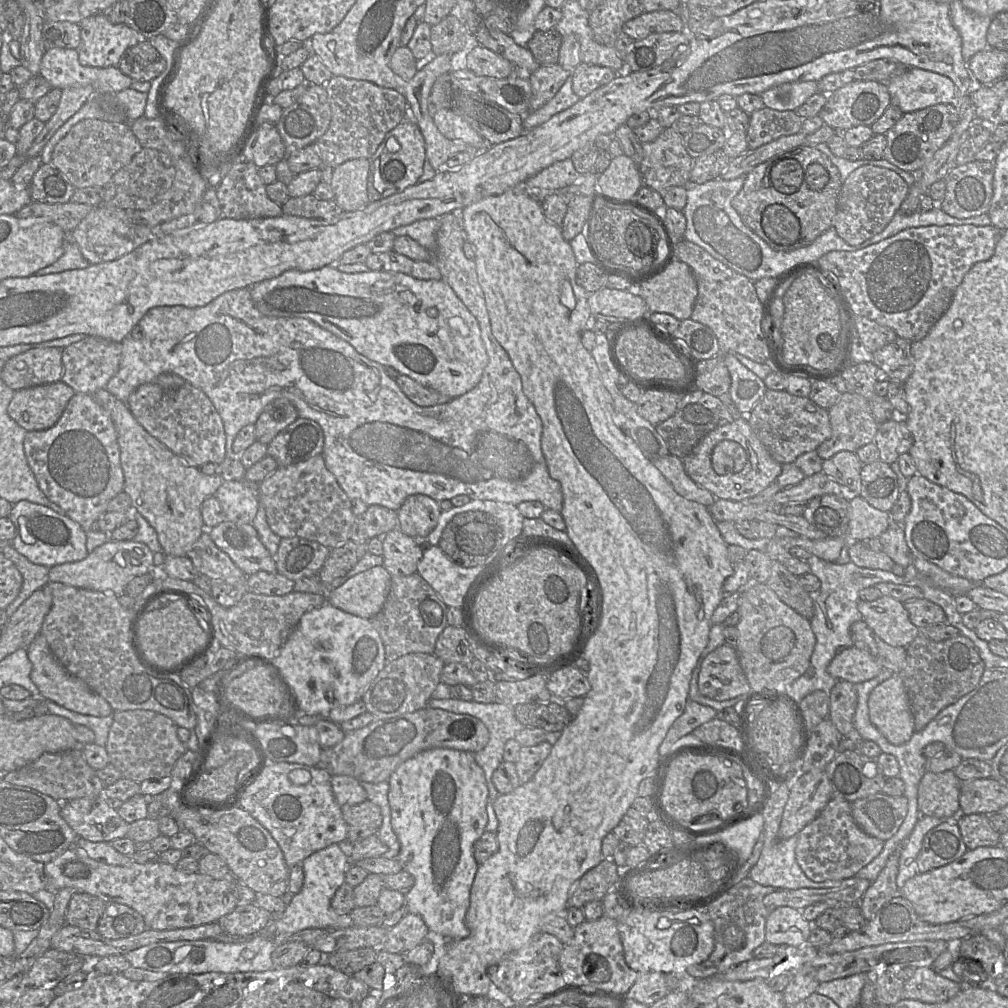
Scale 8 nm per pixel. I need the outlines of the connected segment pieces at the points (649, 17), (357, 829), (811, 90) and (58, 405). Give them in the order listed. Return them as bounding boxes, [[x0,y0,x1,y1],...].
[[622,11,684,40],[342,799,381,840],[760,81,818,111],[7,380,76,431]]

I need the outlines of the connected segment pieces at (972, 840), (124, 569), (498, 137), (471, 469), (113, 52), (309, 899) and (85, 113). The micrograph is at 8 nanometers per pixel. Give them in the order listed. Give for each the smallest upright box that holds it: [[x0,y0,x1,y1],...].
[[958,814,1001,850],[49,540,155,596],[429,73,525,146],[106,212,562,512],[77,14,149,68],[273,844,353,933],[40,81,151,164]]

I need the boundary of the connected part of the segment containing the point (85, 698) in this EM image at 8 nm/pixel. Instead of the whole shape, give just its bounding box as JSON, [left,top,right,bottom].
[27,634,114,717]

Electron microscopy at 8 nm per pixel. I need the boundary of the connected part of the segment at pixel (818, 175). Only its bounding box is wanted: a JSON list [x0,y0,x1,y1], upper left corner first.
[732,145,842,252]

